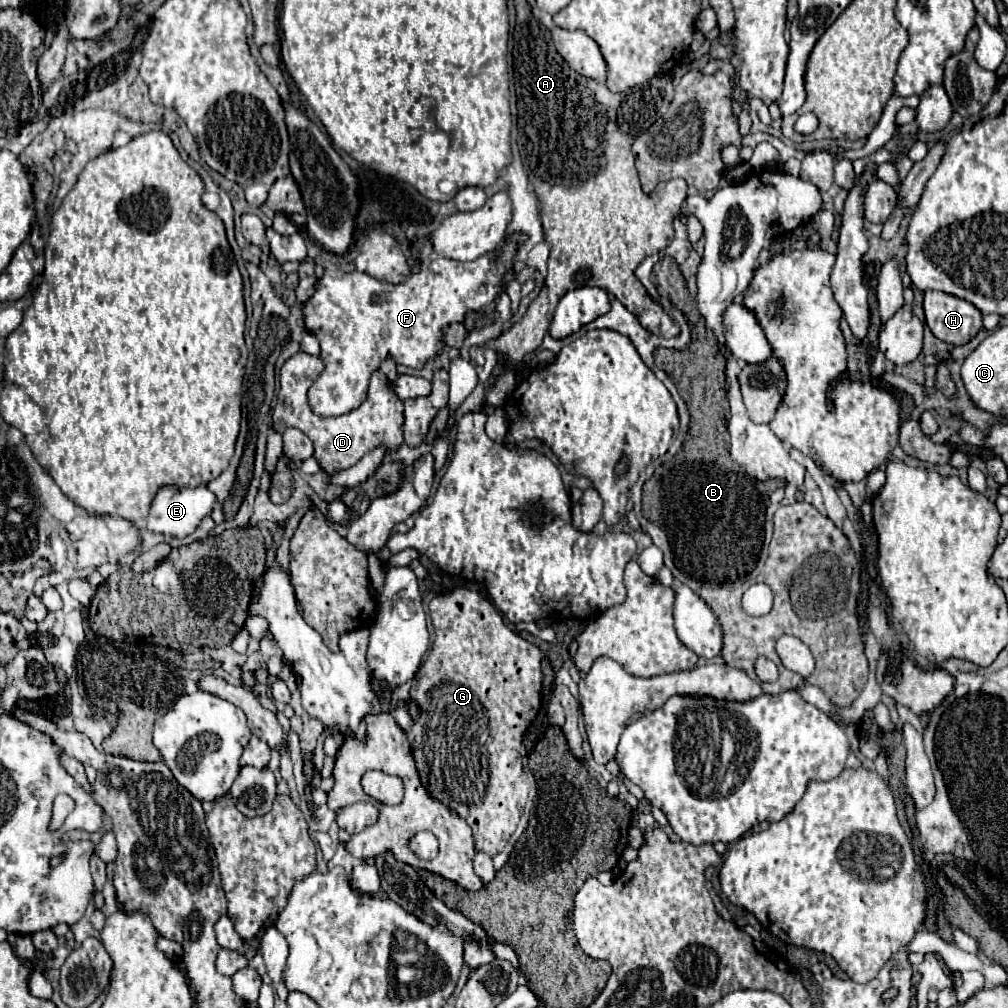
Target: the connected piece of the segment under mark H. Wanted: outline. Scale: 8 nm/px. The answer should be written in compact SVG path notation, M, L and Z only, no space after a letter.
M925 292L923 310L931 332L947 344L963 346L981 330L981 312L973 304L953 298L951 294Z

